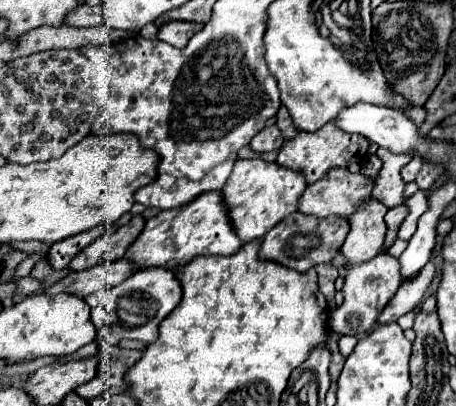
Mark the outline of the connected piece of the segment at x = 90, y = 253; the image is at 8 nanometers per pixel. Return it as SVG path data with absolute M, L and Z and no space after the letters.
M133 215L131 221L123 227L119 227L115 233L105 235L97 241L93 241L91 245L87 245L71 263L69 267L73 271L81 271L93 265L101 265L101 263L111 263L121 259L129 245L139 237L141 229L145 227L145 217L143 215Z

